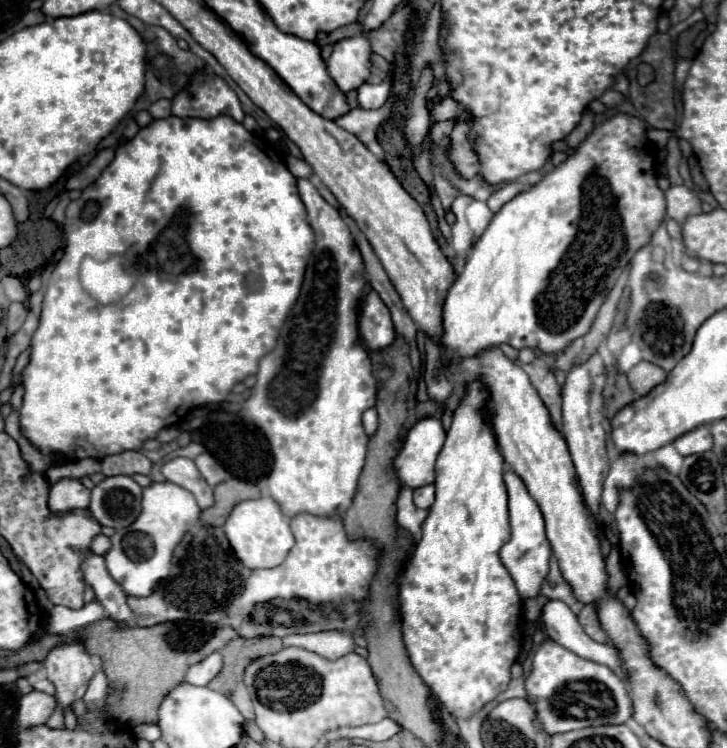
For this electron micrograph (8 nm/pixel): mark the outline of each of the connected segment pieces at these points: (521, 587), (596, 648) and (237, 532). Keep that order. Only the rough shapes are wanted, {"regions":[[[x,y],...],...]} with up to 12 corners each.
{"regions":[[[505,472],[511,538],[499,556],[521,598],[549,572],[541,510],[523,480]],[[549,600],[541,624],[551,640],[609,666],[625,680],[617,648],[593,642],[561,600]],[[271,498],[233,508],[225,536],[251,570],[283,564],[295,540]]]}

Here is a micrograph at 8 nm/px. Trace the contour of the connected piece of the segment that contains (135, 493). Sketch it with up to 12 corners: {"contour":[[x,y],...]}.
{"contour":[[111,476],[91,490],[101,526],[127,528],[141,512],[143,488]]}

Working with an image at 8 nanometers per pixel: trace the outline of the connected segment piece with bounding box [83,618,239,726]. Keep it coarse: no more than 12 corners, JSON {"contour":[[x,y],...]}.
{"contour":[[171,626],[83,632],[109,678],[111,714],[155,724],[163,696],[187,668],[239,634],[215,628],[193,652],[171,646]]}

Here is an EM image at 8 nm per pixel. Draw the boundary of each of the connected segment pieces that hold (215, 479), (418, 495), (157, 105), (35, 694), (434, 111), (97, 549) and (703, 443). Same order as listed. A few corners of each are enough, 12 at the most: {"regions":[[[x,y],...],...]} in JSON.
{"regions":[[[209,452],[195,458],[209,486],[221,484],[227,476]],[[435,486],[413,492],[415,506],[429,510],[435,502]],[[157,100],[149,108],[155,120],[171,116],[171,102]],[[31,690],[19,700],[19,728],[45,724],[55,696]],[[451,98],[431,108],[431,122],[443,122],[465,112]],[[99,534],[93,538],[91,550],[99,556],[111,550],[111,540]],[[709,426],[679,436],[673,446],[681,456],[711,450]]]}

